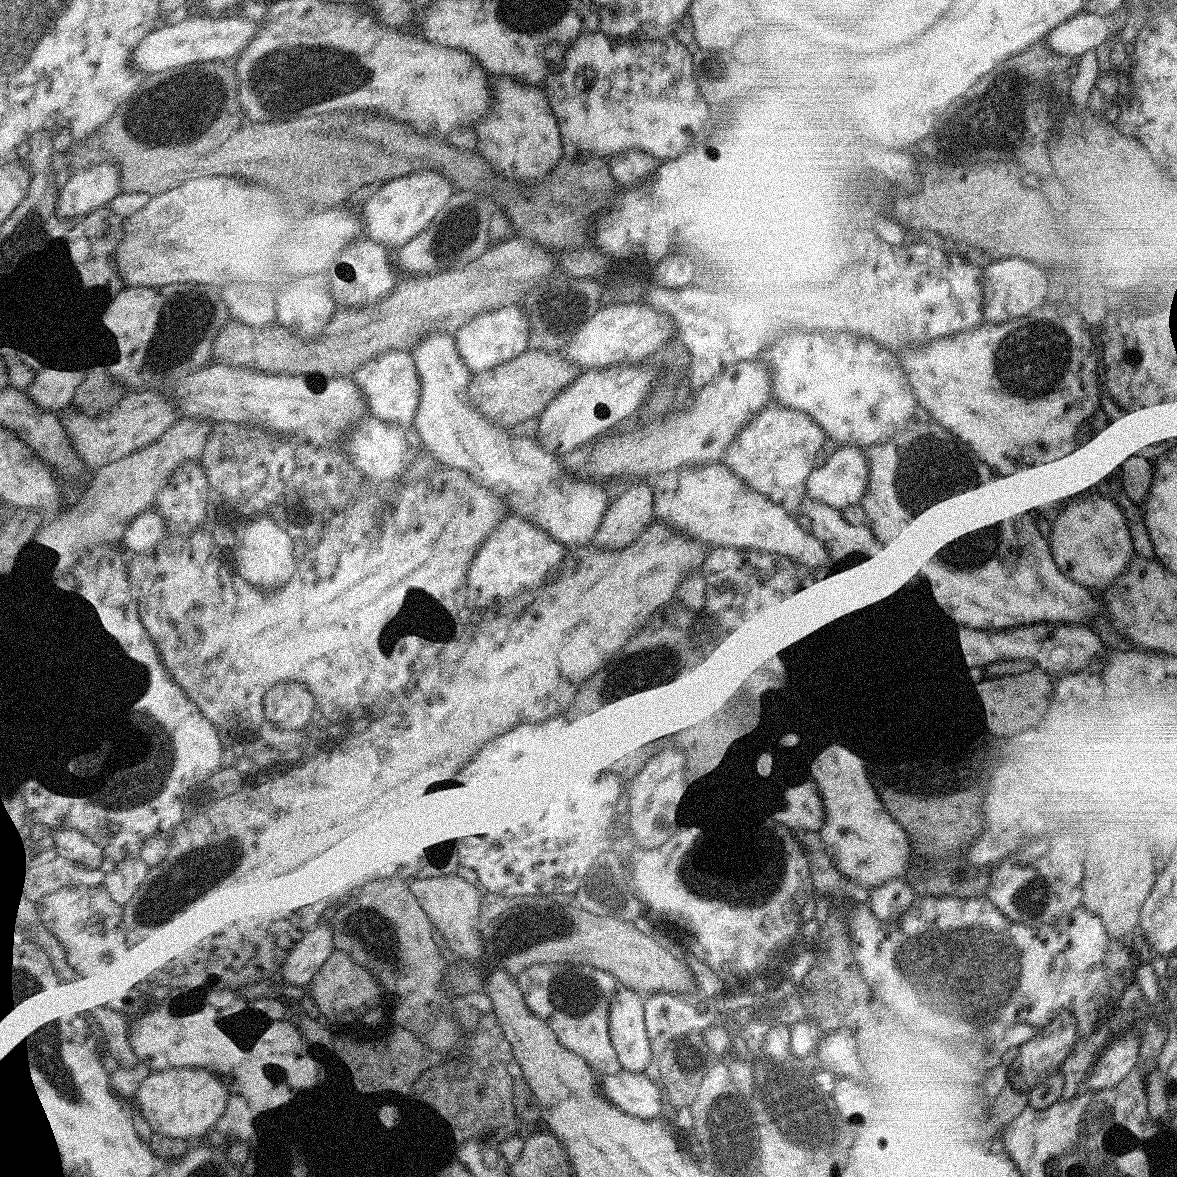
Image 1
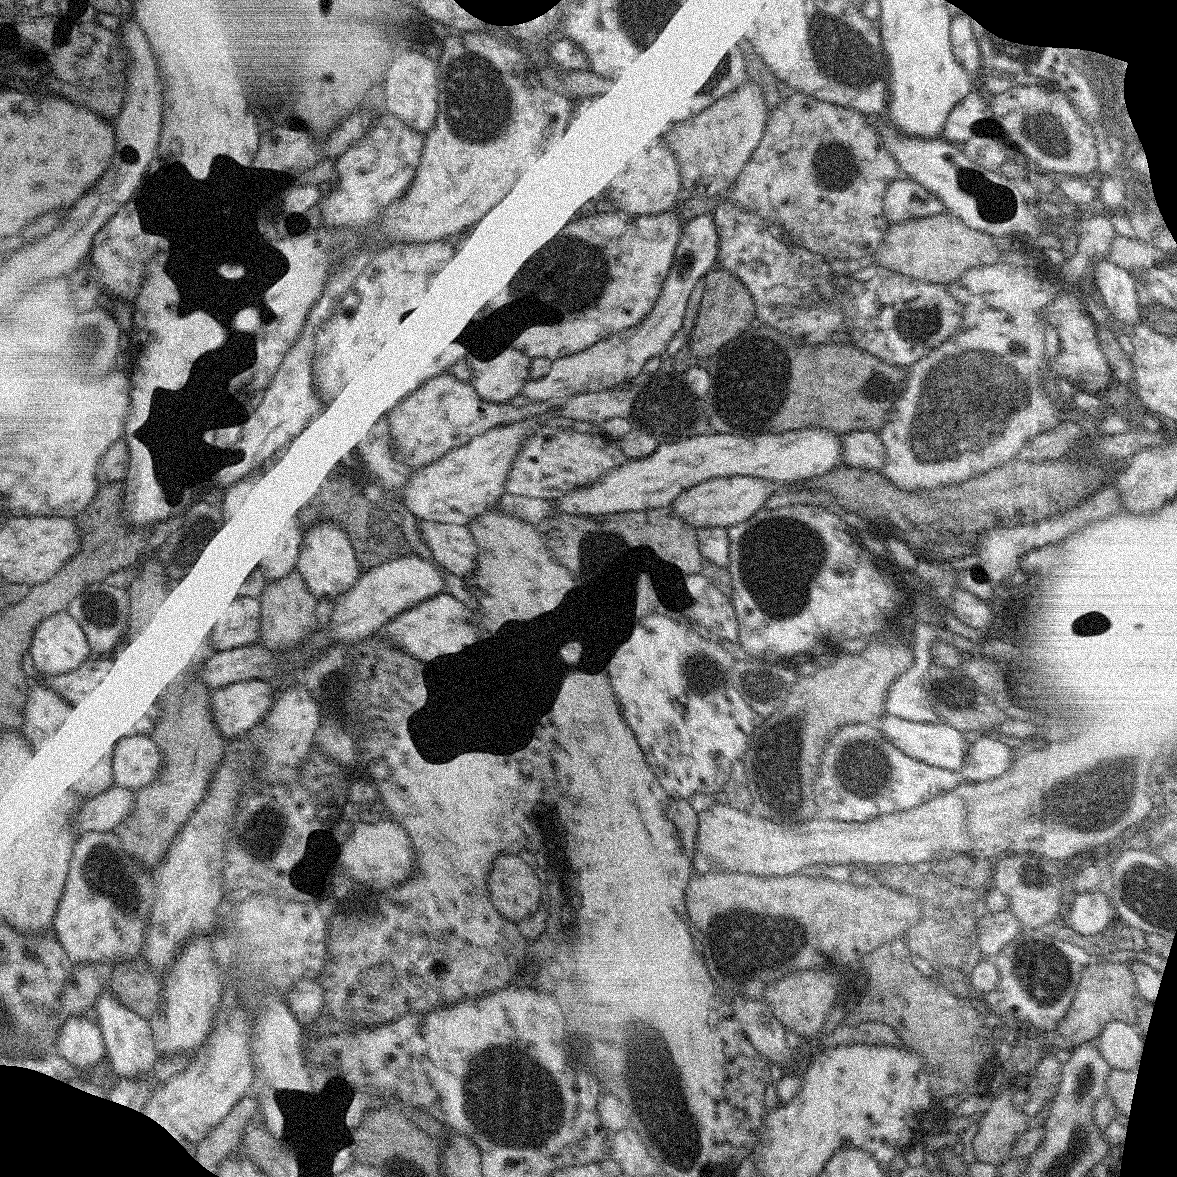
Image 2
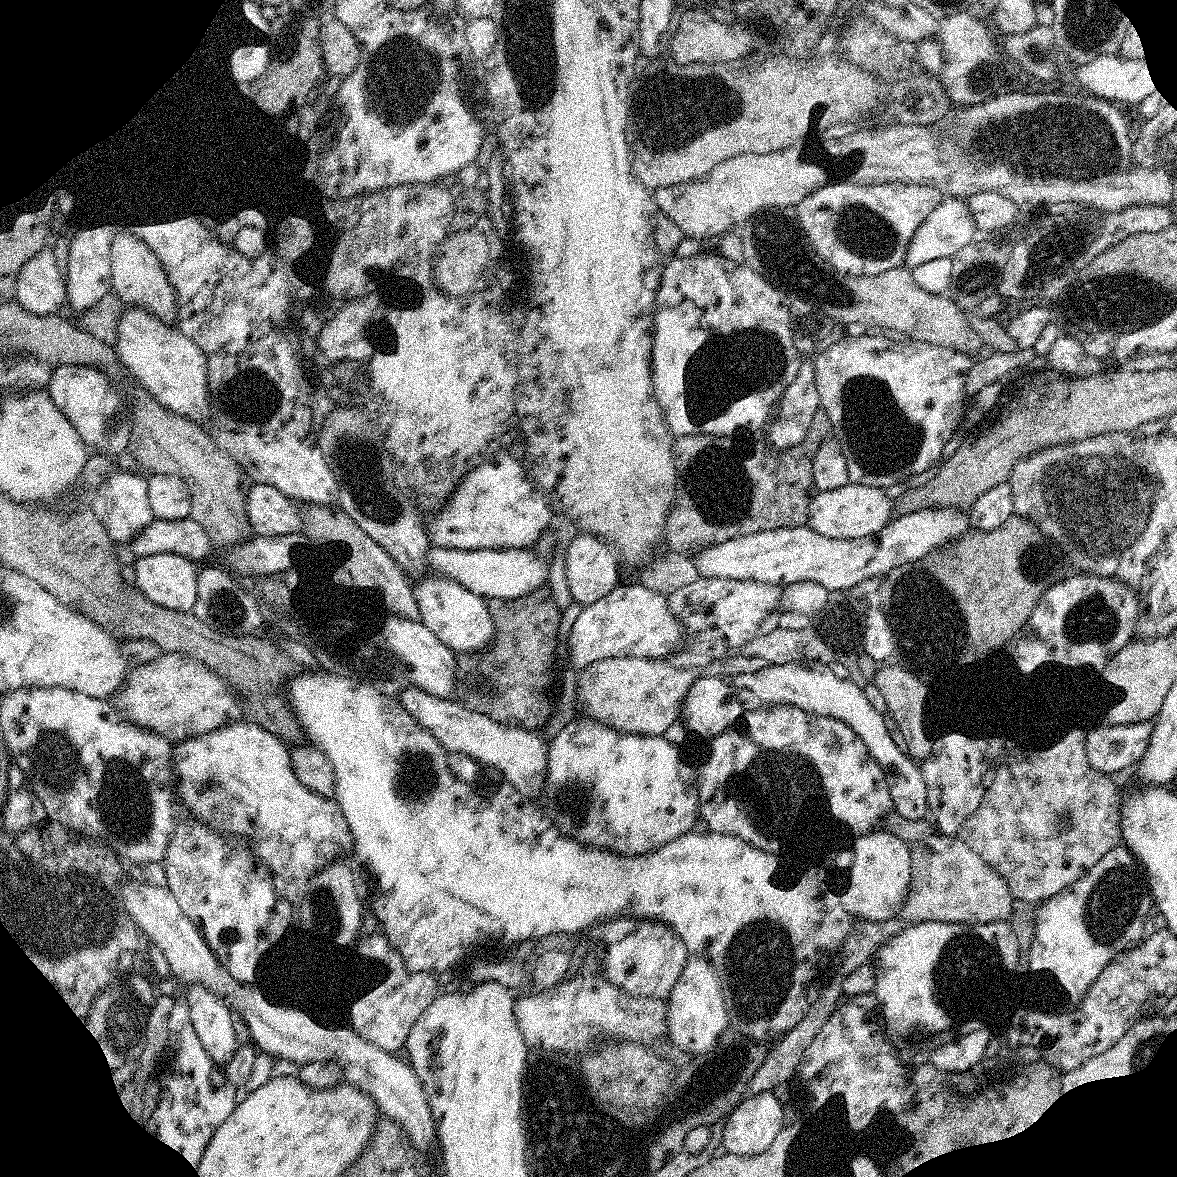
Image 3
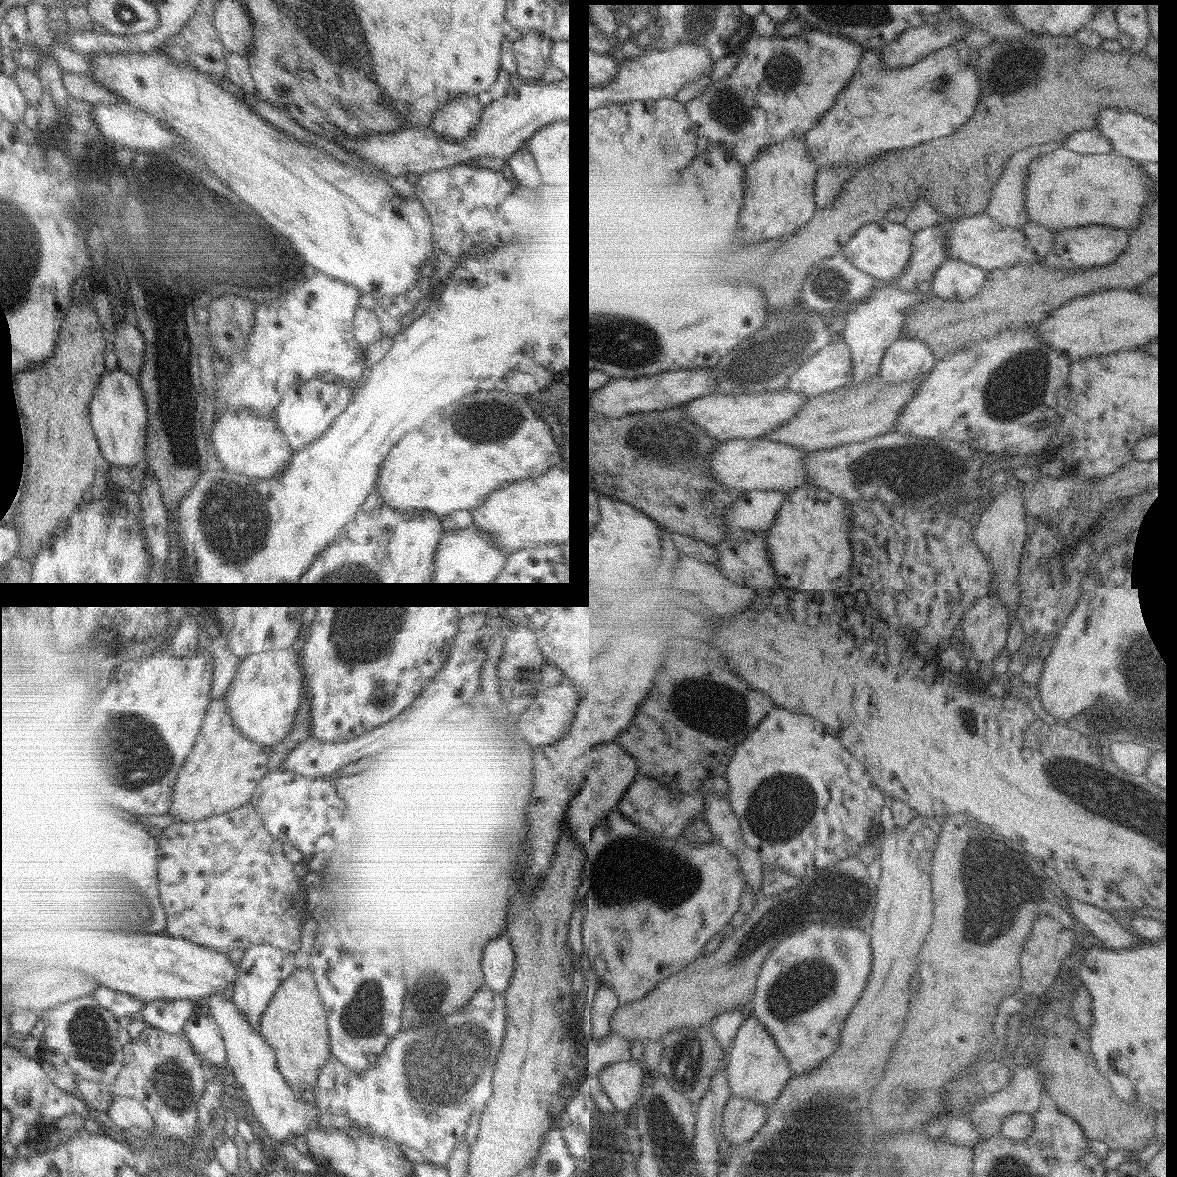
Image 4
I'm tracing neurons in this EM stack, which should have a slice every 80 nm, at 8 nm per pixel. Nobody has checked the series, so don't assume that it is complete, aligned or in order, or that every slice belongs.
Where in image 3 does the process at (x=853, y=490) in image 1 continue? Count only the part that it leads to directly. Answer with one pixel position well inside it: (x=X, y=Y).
(x=709, y=704)

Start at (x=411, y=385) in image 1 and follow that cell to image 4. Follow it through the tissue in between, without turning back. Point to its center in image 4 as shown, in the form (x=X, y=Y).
(x=905, y=360)

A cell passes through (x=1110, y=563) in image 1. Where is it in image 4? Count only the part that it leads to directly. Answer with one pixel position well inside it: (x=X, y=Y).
(x=267, y=690)

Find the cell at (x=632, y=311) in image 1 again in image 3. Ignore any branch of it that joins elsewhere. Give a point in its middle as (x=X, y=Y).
(x=427, y=658)

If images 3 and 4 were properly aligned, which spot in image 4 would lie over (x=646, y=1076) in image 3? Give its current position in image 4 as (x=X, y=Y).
(x=218, y=347)

